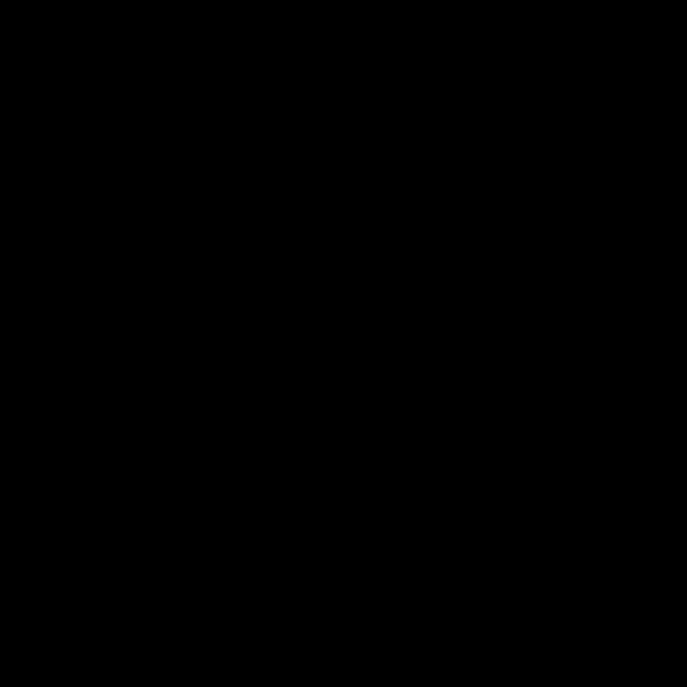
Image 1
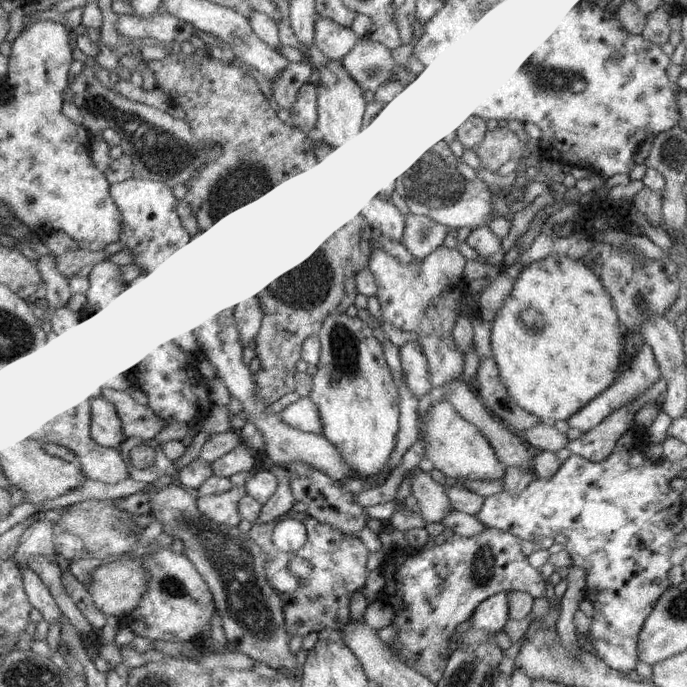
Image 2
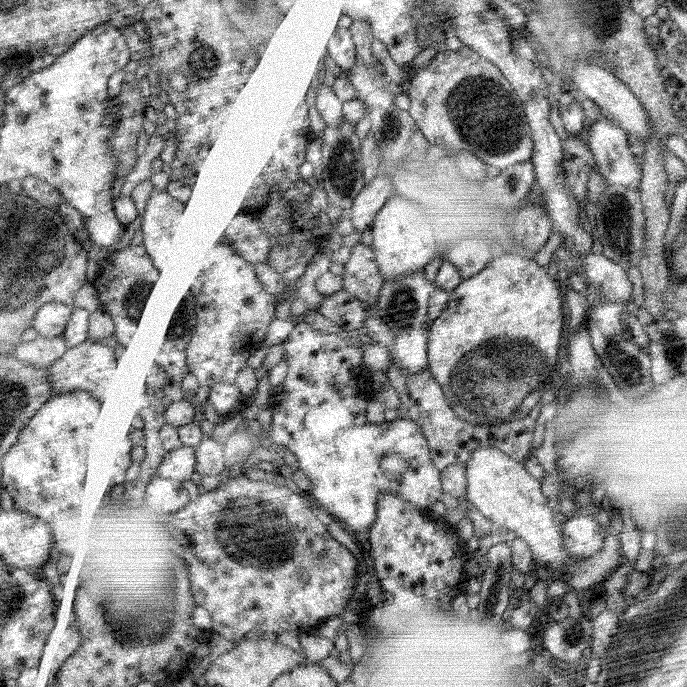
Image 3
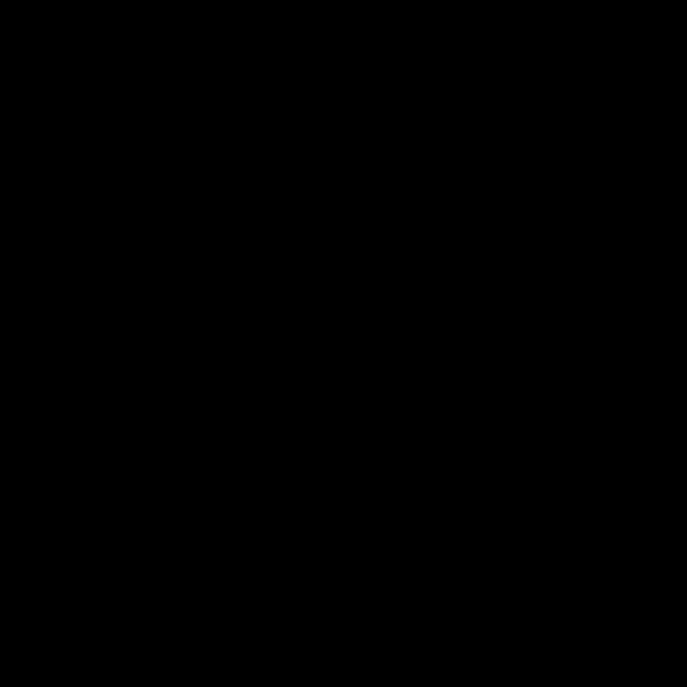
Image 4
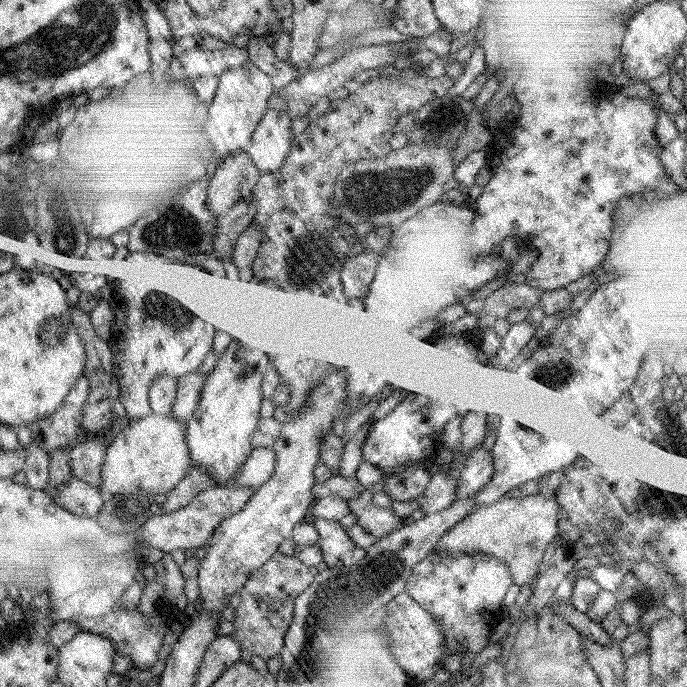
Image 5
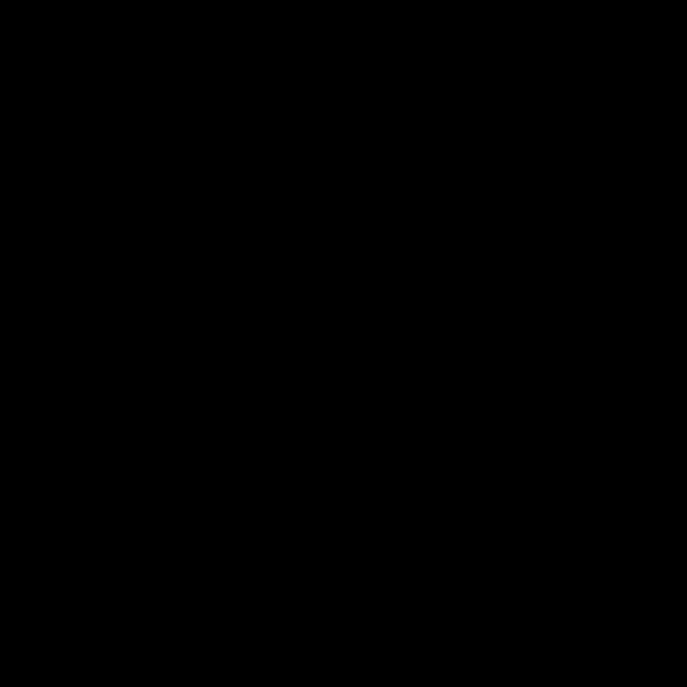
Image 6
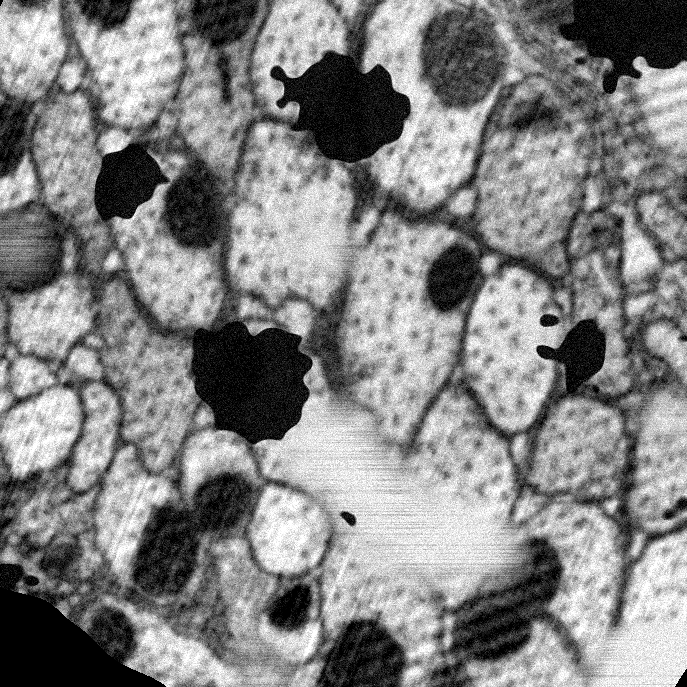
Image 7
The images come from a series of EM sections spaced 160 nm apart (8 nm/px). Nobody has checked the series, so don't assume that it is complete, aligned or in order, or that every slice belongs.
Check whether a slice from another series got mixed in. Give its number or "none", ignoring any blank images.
7

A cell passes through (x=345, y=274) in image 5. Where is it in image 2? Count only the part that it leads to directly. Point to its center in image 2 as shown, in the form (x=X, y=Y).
(x=248, y=313)

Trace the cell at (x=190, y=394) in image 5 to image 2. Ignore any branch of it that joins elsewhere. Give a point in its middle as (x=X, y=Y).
(x=414, y=366)

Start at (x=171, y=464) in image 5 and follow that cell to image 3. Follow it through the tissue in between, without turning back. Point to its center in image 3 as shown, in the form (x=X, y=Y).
(x=503, y=491)

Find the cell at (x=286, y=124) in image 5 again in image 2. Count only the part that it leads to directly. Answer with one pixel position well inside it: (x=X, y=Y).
(x=303, y=114)

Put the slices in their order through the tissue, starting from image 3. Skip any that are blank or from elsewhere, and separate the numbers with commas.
3, 2, 5

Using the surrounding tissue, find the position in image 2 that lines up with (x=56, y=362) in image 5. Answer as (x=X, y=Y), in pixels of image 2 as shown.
(x=531, y=352)

